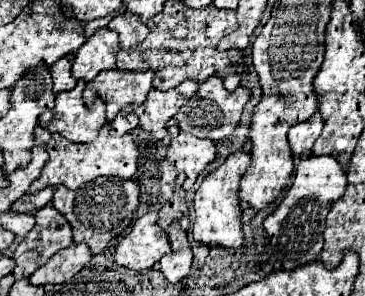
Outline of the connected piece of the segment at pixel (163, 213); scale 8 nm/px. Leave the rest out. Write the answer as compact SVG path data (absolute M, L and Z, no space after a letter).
M176 193L172 195L172 199L160 209L160 217L158 217L158 225L162 229L166 229L170 225L172 219L178 219L178 223L188 229L188 209L186 209L186 201L184 201L184 193Z

